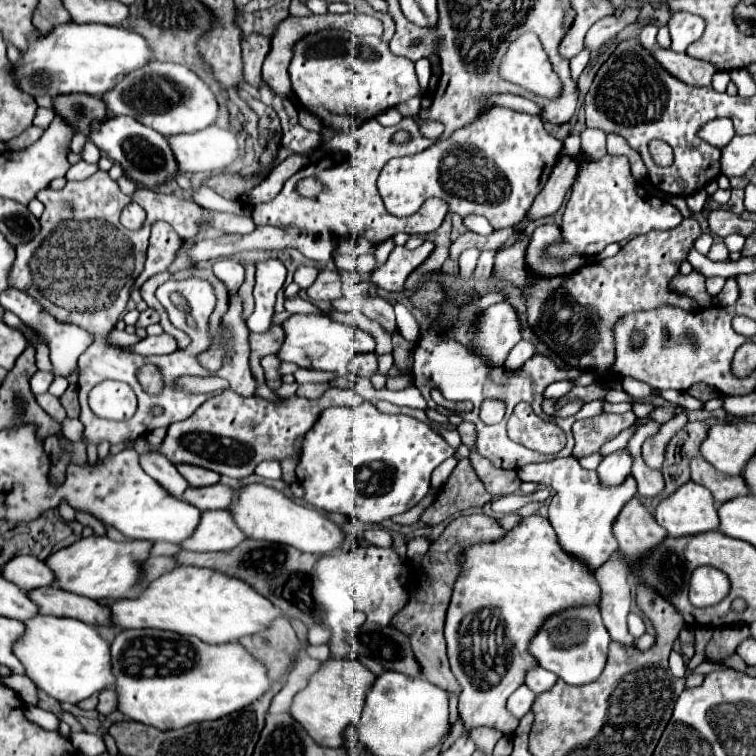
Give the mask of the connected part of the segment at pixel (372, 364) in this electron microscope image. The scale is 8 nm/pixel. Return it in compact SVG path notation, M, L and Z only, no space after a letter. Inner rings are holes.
M363 353L359 357L353 357L349 363L349 371L359 377L371 377L377 371L375 353Z

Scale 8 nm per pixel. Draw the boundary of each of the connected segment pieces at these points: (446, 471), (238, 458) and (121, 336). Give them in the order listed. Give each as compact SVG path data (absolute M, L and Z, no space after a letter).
M452 456L439 465L439 467L437 467L431 475L431 488L439 490L449 478L449 475L451 475L457 463L458 460Z
M227 389L203 403L187 421L169 425L159 453L163 453L173 463L191 463L211 469L219 475L243 479L251 475L253 469L265 459L283 461L287 457L293 457L295 441L313 427L315 417L321 413L321 409L329 405L355 407L361 401L363 399L349 389L329 389L323 397L313 401L291 395L281 403L273 403L257 395L239 397Z
M113 331L113 333L111 333L111 341L119 343L119 345L123 345L123 347L129 347L129 345L139 343L141 337L139 337L139 335L129 335L129 333L125 333L125 331Z

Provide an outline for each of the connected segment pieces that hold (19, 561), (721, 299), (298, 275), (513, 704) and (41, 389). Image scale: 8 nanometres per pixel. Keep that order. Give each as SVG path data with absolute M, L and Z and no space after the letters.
M17 555L1 569L1 577L19 585L25 591L53 585L53 571L33 555Z
M729 277L723 291L715 297L715 303L717 305L733 305L739 297L739 285L737 285L737 279L735 277Z
M301 265L301 267L295 271L295 283L297 283L301 289L307 289L307 287L317 279L317 273L319 273L317 267Z
M521 685L521 687L509 697L507 709L509 709L515 717L521 719L521 717L531 709L533 701L535 701L535 693L533 693L527 685Z
M37 371L37 373L31 377L31 391L33 391L35 395L39 395L39 393L45 393L45 391L49 389L51 381L53 381L53 375L51 375L51 373Z

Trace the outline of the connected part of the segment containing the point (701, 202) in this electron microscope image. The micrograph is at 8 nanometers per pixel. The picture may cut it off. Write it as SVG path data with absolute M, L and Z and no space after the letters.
M703 189L693 193L693 195L689 195L689 197L686 197L687 205L693 215L703 210L707 198L708 194Z

